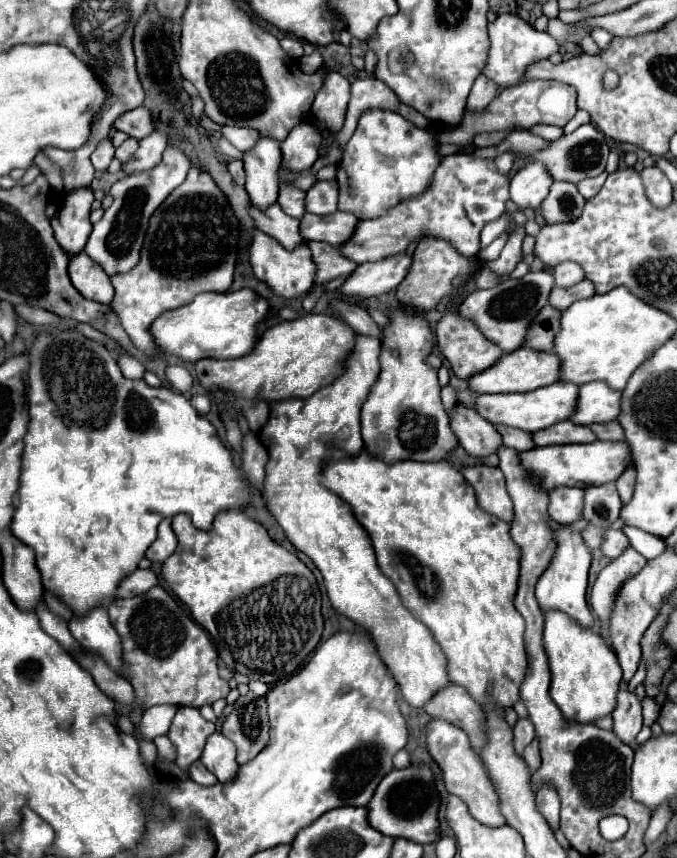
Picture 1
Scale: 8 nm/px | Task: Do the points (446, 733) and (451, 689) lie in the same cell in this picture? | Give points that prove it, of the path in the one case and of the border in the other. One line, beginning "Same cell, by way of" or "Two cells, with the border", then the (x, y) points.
Two cells, with the border (431, 717), (447, 720), (461, 728), (468, 734), (471, 745), (477, 751)

